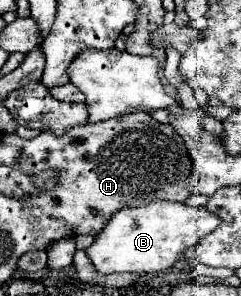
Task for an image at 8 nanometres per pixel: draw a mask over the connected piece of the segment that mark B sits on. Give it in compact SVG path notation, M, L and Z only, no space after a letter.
M152 201L144 207L126 207L108 221L96 241L86 249L100 273L162 273L180 261L186 249L220 225L220 217L206 207L190 207L178 201Z

